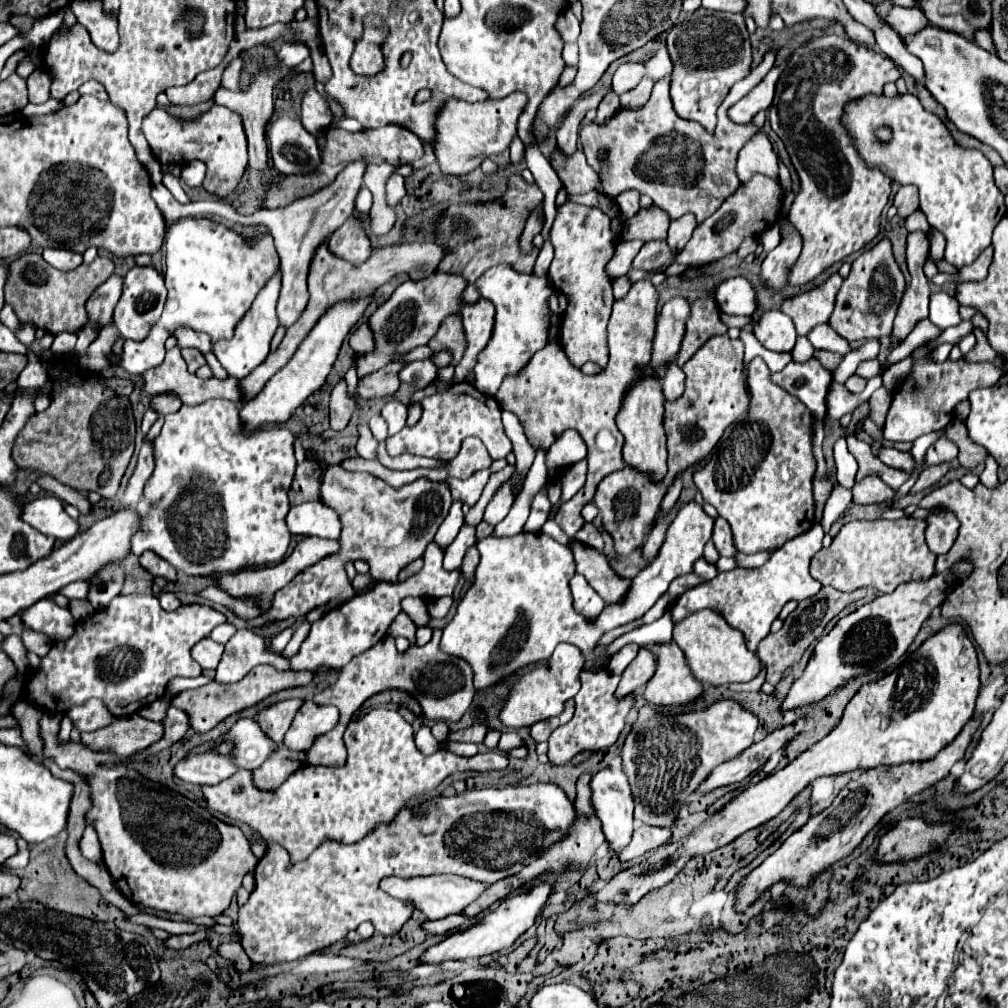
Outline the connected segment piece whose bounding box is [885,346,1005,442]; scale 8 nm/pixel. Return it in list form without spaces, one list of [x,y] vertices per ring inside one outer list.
[[[919,346],[913,356],[915,356],[915,368],[909,374],[909,378],[897,388],[893,394],[893,402],[885,420],[885,438],[891,442],[905,442],[905,440],[915,440],[923,434],[935,432],[951,422],[953,408],[969,396],[969,392],[977,388],[987,388],[993,386],[1003,374],[1003,368],[997,368],[995,364],[973,364],[967,360],[951,362],[945,360],[943,364],[931,364],[925,362],[923,358],[929,354],[931,348]]]

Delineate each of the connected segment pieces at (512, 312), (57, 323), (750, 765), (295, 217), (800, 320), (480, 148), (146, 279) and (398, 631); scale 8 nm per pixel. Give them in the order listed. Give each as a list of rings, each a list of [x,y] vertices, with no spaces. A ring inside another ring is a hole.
[[[509,264],[491,266],[483,276],[475,280],[475,286],[479,290],[480,297],[491,300],[497,308],[493,338],[487,344],[487,348],[479,354],[475,366],[475,376],[477,376],[475,384],[479,380],[477,388],[489,396],[495,396],[501,382],[507,376],[519,374],[533,358],[533,354],[547,344],[547,330],[551,318],[551,310],[547,308],[547,298],[553,286],[547,276],[539,278],[535,274],[523,274]]]
[[[25,252],[17,262],[9,264],[5,282],[5,304],[9,304],[23,324],[33,324],[51,334],[79,332],[87,322],[85,302],[91,292],[113,274],[113,262],[107,256],[97,256],[91,264],[81,264],[71,272],[53,270],[39,254]]]
[[[787,724],[787,726],[779,728],[779,730],[775,730],[765,740],[761,740],[759,744],[753,744],[747,750],[743,750],[737,758],[717,766],[717,770],[713,770],[713,774],[709,774],[709,780],[705,780],[699,786],[699,790],[713,790],[713,788],[719,788],[719,786],[737,784],[737,782],[745,780],[755,770],[759,770],[769,760],[771,754],[783,750],[789,744],[787,736],[793,730],[795,730],[795,724]]]
[[[353,162],[343,172],[339,172],[329,186],[317,190],[315,194],[299,198],[283,208],[259,210],[259,222],[257,222],[257,214],[245,220],[247,224],[265,224],[271,236],[275,238],[275,246],[281,258],[281,282],[283,282],[279,302],[277,302],[277,316],[283,328],[293,326],[303,314],[303,310],[307,308],[309,304],[307,272],[309,272],[309,262],[313,258],[313,250],[347,220],[349,206],[353,206],[355,196],[363,184],[363,172],[365,172],[363,162]]]
[[[833,274],[819,288],[783,302],[781,310],[795,320],[795,328],[799,334],[809,334],[815,326],[825,324],[831,318],[841,282],[843,278],[839,274]]]
[[[513,92],[499,100],[485,100],[467,104],[461,100],[451,100],[445,104],[443,114],[437,118],[437,144],[435,154],[441,164],[443,174],[463,176],[481,166],[481,162],[489,156],[497,156],[505,152],[513,138],[517,136],[517,122],[527,106],[527,96],[521,92]]]
[[[133,266],[125,274],[123,294],[115,306],[115,314],[113,314],[115,328],[123,338],[131,338],[131,340],[147,338],[149,330],[157,324],[157,320],[163,314],[165,300],[167,300],[167,288],[165,288],[163,276],[153,266]]]
[[[399,612],[399,616],[395,618],[395,622],[391,624],[389,628],[389,636],[391,638],[399,638],[399,636],[405,636],[411,644],[415,644],[415,632],[417,632],[417,626],[415,622],[407,616],[407,612]]]

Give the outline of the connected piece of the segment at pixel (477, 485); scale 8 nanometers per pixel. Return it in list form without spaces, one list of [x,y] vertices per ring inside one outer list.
[[[479,470],[475,474],[471,474],[467,480],[461,480],[461,478],[447,478],[447,484],[451,490],[455,490],[455,500],[461,500],[469,506],[475,506],[481,492],[483,492],[483,486],[487,484],[491,472],[489,470]]]

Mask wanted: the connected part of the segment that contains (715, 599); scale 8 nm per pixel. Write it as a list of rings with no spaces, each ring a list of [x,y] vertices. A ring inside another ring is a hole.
[[[815,524],[807,534],[801,534],[789,542],[785,542],[763,566],[759,568],[733,568],[729,572],[719,572],[713,580],[703,582],[691,590],[687,590],[681,598],[677,598],[671,608],[673,624],[685,620],[697,610],[709,608],[719,612],[725,622],[731,628],[737,628],[745,632],[749,650],[757,650],[759,642],[769,634],[769,626],[779,616],[781,608],[793,598],[793,600],[805,600],[821,590],[821,582],[817,582],[809,574],[811,558],[821,550],[823,546],[823,528],[821,524]]]

